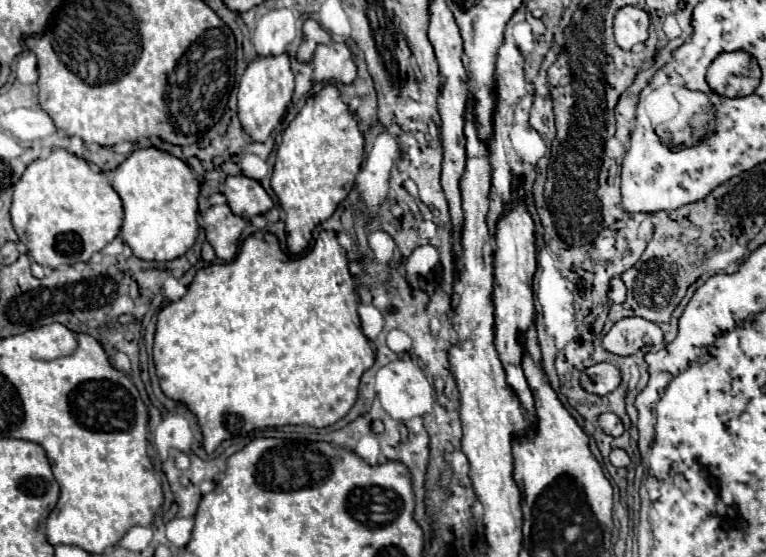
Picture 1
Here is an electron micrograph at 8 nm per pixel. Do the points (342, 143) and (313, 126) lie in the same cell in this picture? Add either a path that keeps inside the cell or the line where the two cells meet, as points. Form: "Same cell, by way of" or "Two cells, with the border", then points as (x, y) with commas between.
Same cell, by way of (331, 134)

